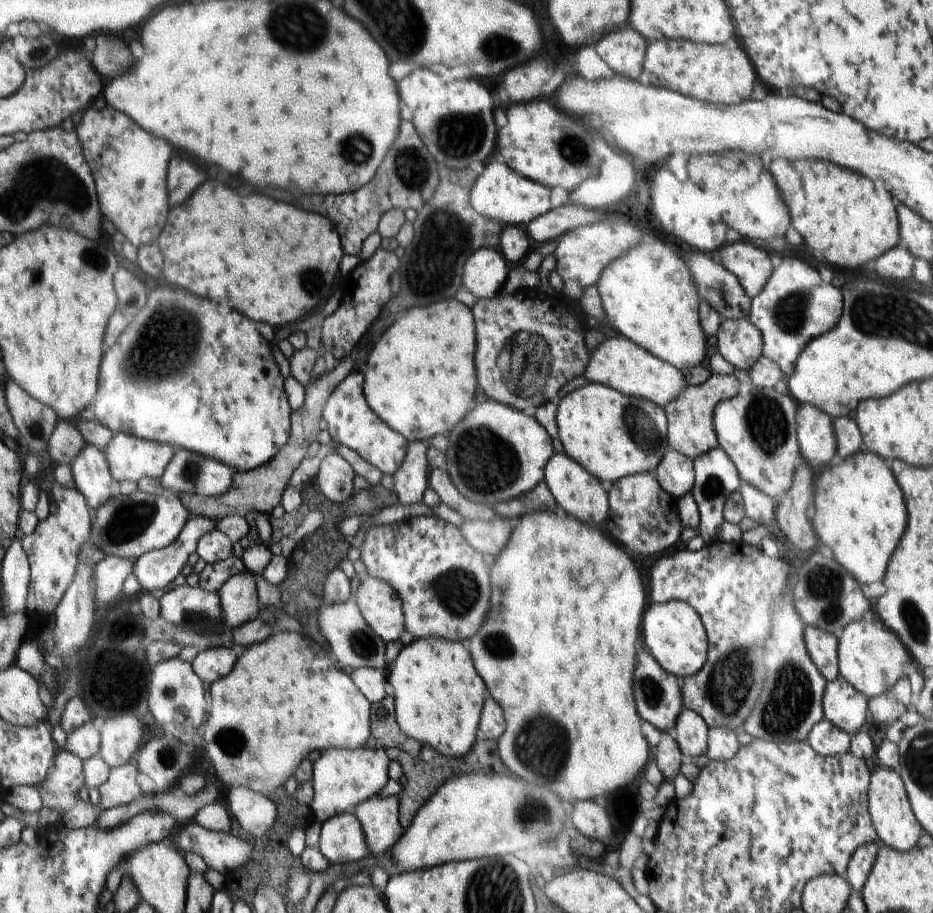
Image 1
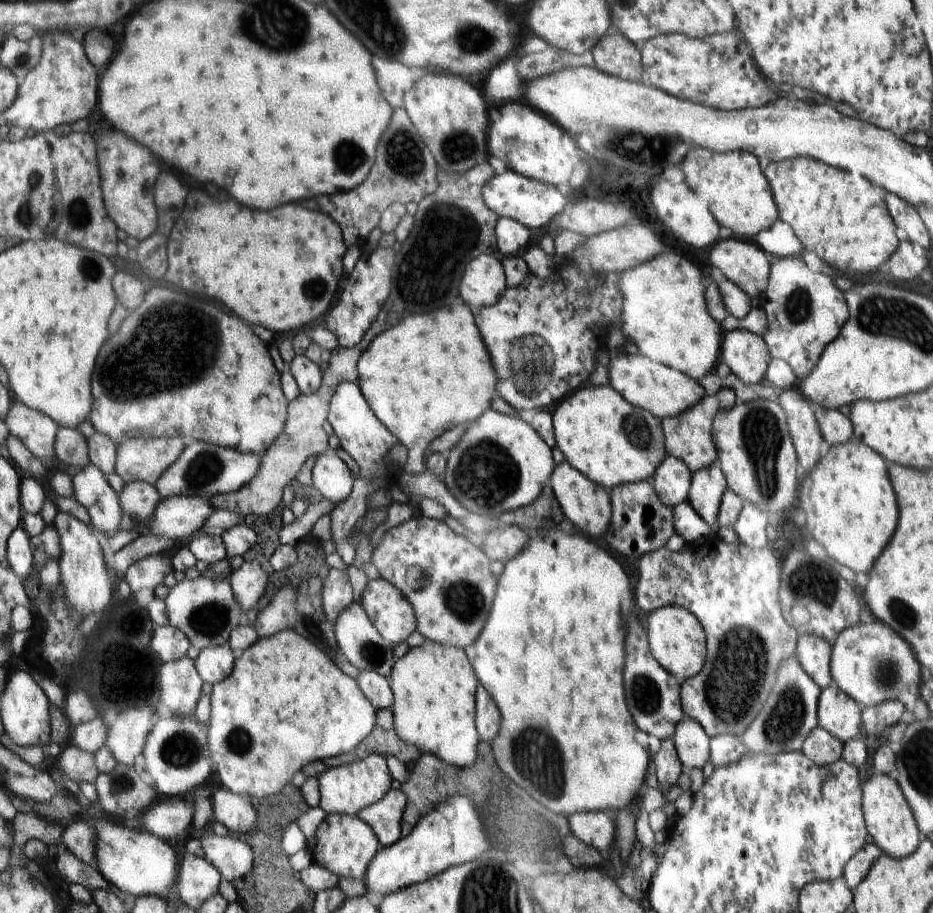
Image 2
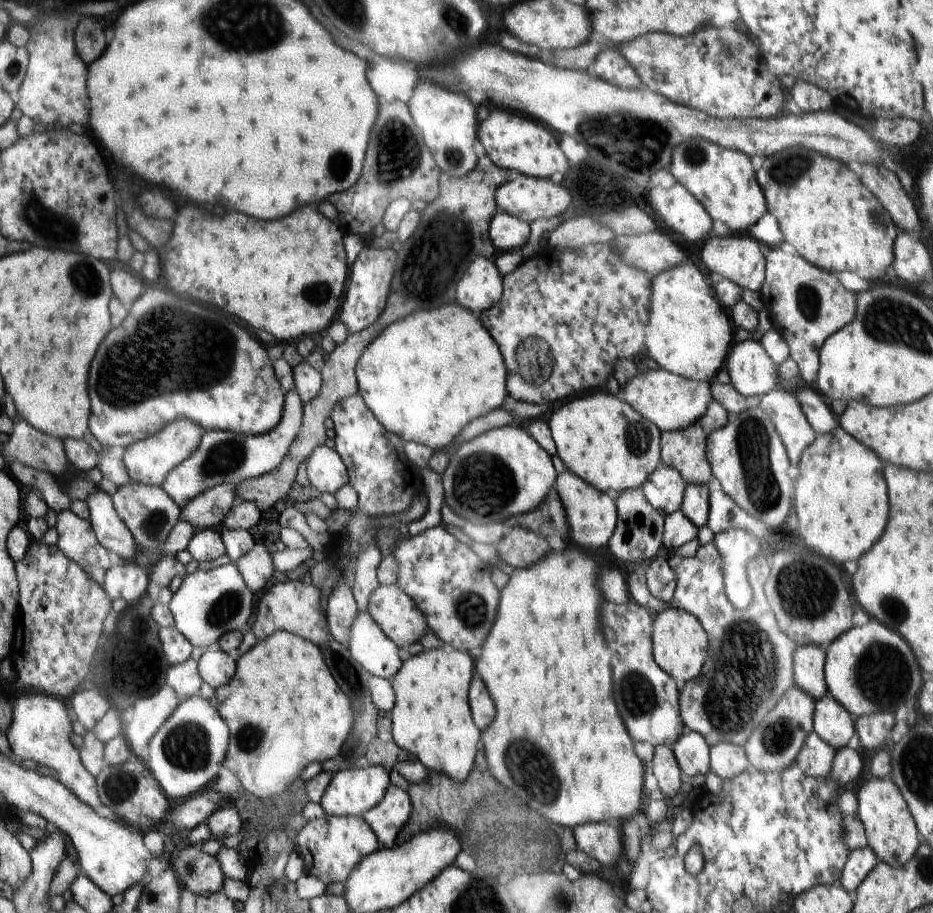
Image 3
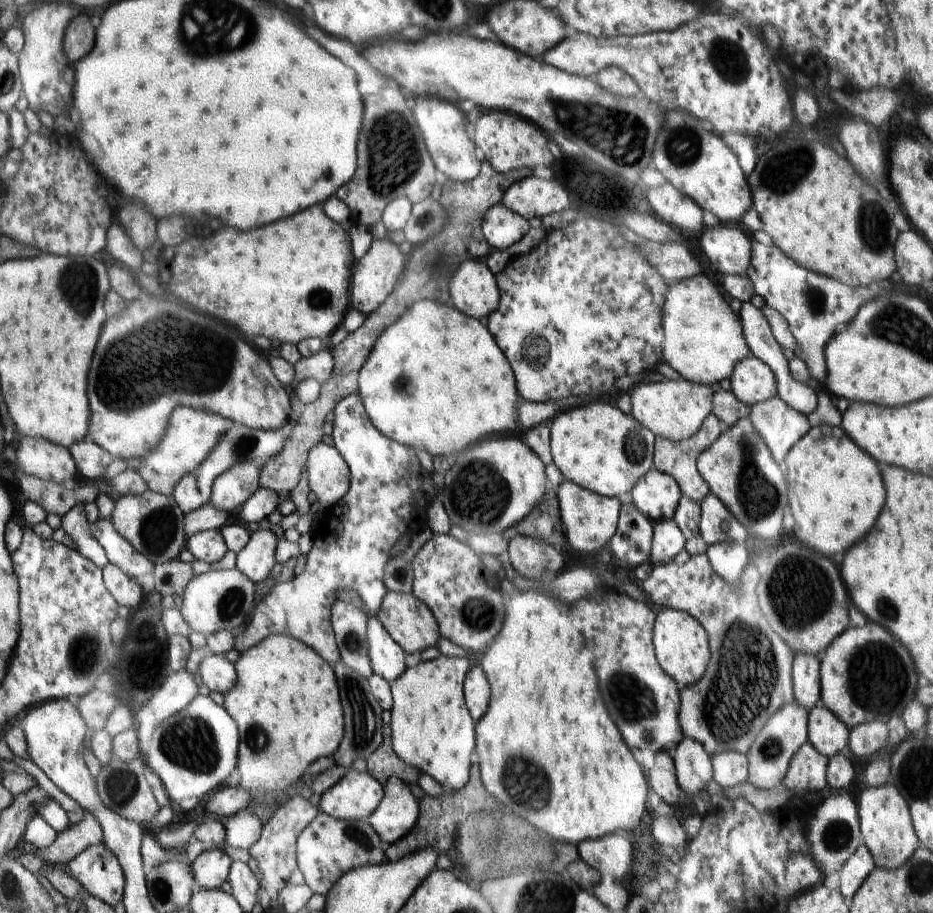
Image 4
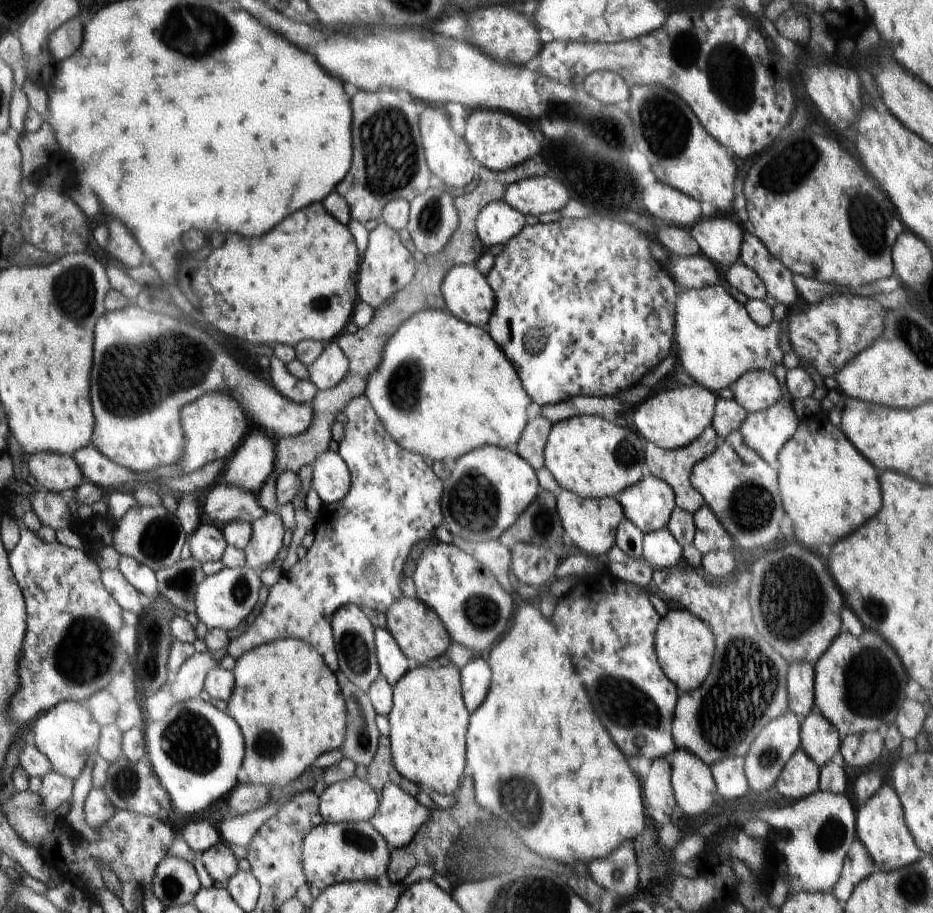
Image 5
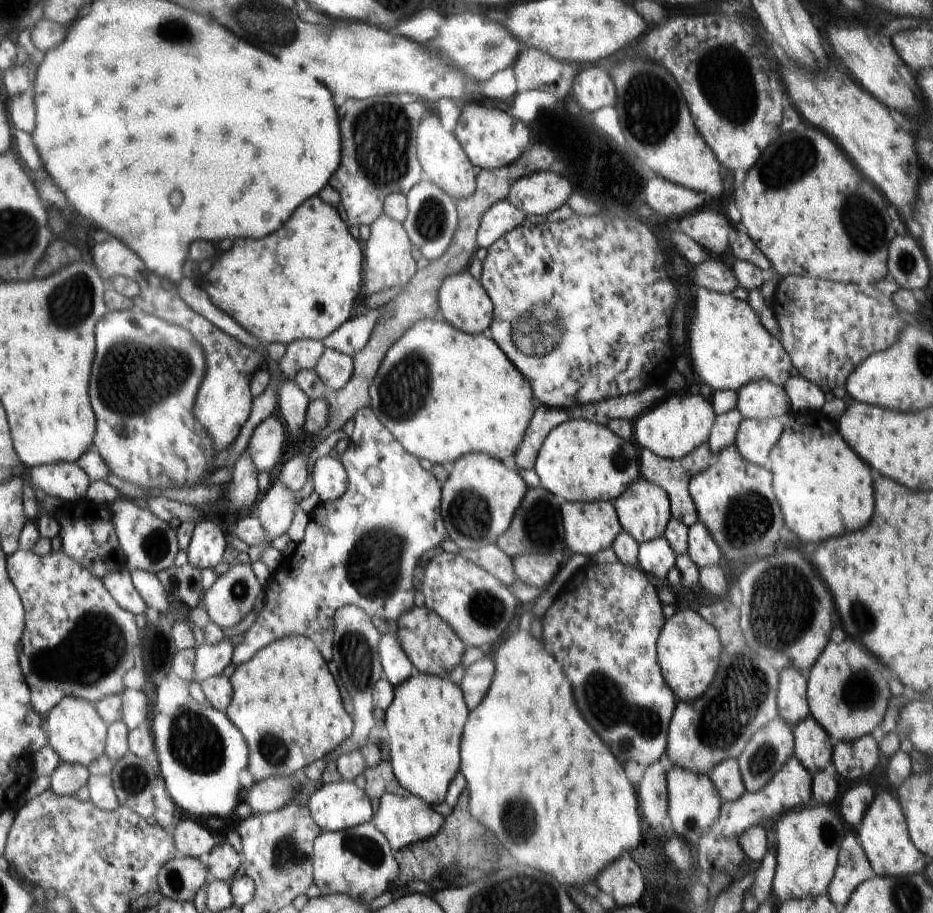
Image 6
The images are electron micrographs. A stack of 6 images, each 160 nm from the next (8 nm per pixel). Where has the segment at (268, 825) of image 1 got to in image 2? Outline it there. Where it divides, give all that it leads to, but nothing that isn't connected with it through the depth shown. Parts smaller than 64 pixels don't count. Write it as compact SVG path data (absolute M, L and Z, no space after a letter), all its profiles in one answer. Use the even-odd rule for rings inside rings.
M225 787L214 794L211 804L213 818L232 832L250 832L258 818L257 806L249 795L235 794Z

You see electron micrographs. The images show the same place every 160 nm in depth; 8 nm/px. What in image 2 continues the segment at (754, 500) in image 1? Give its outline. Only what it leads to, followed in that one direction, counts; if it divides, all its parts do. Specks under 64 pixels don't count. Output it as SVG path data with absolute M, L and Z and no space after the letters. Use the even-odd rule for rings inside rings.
M744 501L742 511L733 528L741 544L761 550L771 544L766 534L768 523L771 522L776 522L776 518L770 512L760 510L754 504Z

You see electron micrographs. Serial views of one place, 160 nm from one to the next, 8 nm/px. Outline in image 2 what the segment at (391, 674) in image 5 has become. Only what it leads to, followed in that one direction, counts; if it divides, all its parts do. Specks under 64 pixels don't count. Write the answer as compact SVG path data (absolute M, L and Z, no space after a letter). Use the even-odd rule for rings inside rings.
M354 602L354 604L346 606L341 614L338 614L336 622L333 623L333 634L338 652L342 654L345 660L348 660L351 666L354 666L358 671L373 671L382 677L390 677L390 670L394 666L392 644L382 640L382 636L378 634L360 603Z

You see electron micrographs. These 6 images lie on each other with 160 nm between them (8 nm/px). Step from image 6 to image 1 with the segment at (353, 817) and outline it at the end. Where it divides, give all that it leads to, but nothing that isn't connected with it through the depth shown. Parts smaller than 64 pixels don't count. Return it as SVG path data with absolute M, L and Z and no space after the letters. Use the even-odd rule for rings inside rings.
M326 748L322 750L320 757L313 764L313 776L311 784L313 786L314 797L310 806L317 823L324 823L330 818L337 817L338 814L353 813L362 802L369 801L371 797L378 795L380 790L386 786L389 778L390 762L389 756L382 748Z

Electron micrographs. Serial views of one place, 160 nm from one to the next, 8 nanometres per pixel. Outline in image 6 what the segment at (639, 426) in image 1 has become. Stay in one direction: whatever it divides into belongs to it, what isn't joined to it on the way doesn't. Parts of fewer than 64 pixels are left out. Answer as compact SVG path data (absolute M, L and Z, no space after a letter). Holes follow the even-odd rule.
M570 419L553 428L541 444L534 470L540 486L564 501L613 502L638 480L638 450L601 424Z

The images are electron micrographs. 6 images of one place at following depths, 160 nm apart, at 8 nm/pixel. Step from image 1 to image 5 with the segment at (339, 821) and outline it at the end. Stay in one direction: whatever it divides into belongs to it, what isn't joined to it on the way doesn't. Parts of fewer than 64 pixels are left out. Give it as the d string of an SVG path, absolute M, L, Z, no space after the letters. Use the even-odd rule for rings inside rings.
M324 820L306 836L302 850L307 882L321 892L338 883L376 881L389 866L388 842L370 822L327 823Z

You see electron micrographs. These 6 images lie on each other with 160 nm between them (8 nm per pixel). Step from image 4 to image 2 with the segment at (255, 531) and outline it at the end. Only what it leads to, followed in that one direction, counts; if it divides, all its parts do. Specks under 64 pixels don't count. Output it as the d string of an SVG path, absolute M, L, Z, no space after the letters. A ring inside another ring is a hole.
M248 560L230 576L230 586L244 614L256 608L256 602L266 590L266 572L262 568L256 560Z

